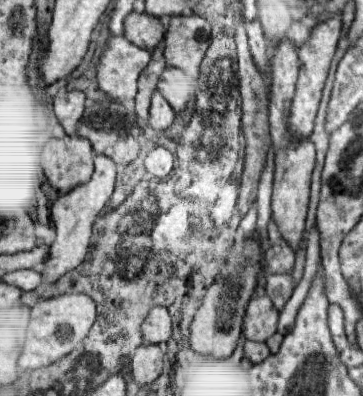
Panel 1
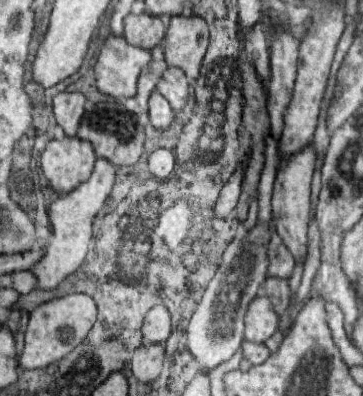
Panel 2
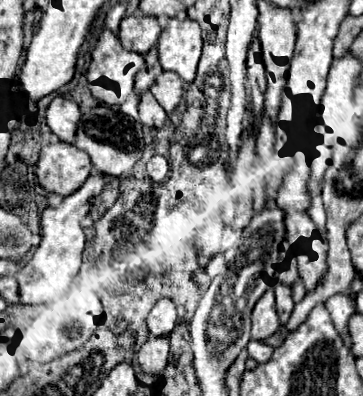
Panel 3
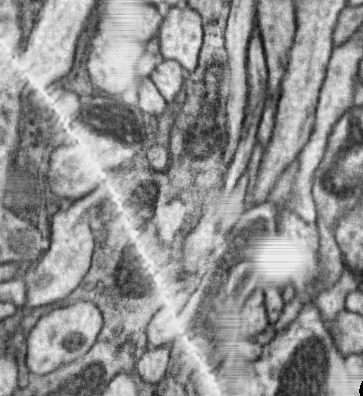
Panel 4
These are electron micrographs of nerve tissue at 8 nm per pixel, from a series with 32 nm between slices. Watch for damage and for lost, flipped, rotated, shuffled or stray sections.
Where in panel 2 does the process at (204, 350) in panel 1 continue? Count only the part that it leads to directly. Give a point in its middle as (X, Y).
(216, 330)

